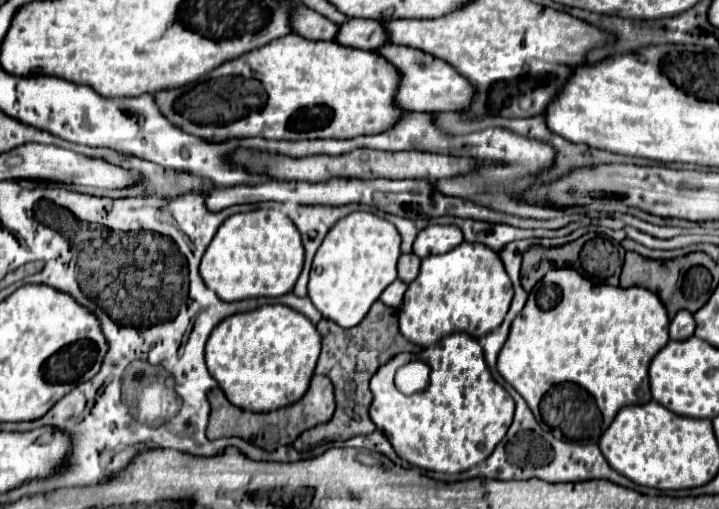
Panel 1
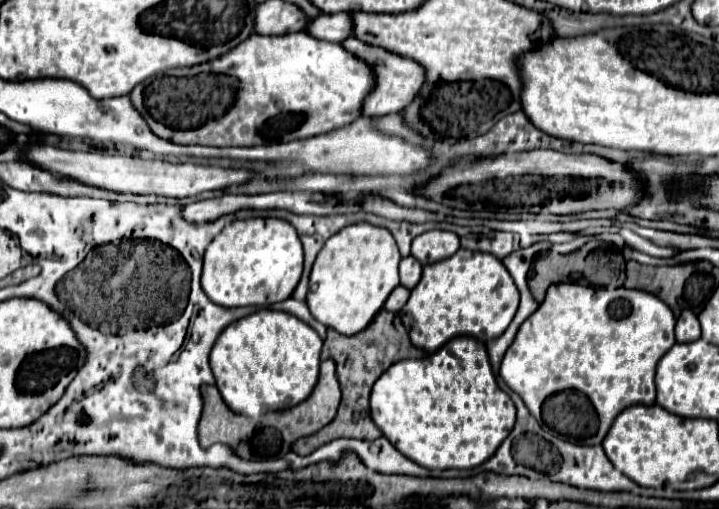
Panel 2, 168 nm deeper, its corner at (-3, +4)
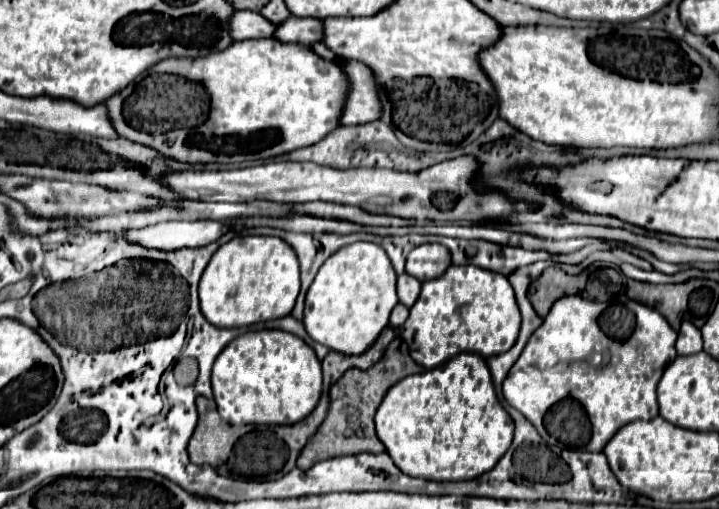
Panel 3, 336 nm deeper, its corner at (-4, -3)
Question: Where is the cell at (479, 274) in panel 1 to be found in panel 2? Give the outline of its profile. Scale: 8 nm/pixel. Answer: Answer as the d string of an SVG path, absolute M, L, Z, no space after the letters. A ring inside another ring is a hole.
M460 248L454 256L424 266L420 282L400 310L400 318L414 346L434 352L456 336L472 336L480 342L498 338L512 322L516 308L518 288L506 266L494 254Z

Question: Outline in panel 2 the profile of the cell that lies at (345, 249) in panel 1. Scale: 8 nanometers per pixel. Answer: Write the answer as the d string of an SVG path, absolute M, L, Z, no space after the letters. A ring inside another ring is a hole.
M356 222L344 226L320 250L312 274L306 304L314 318L340 334L356 334L364 330L378 310L384 306L388 294L398 286L400 252L388 228Z

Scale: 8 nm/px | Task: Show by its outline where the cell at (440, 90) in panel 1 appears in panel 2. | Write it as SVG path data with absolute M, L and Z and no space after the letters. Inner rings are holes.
M348 38L348 42L342 42L342 46L346 50L350 50L352 54L358 54L362 60L370 62L370 66L374 64L374 72L378 78L378 86L374 88L374 92L370 92L370 98L366 98L364 106L362 106L362 114L364 116L372 116L372 118L380 118L386 114L394 114L394 112L402 112L406 106L410 106L422 92L422 86L426 84L426 72L422 68L422 64L398 56L394 52L388 52L384 48L378 46L370 46L358 38Z

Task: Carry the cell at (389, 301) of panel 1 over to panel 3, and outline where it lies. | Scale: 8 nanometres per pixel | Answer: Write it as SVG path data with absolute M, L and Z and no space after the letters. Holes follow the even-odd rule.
M395 305L393 313L391 313L391 327L403 327L403 323L407 321L409 317L409 309L405 305Z

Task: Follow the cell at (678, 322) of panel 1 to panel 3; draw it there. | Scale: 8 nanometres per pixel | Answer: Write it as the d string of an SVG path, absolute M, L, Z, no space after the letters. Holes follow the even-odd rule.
M683 321L675 349L677 349L677 355L693 355L703 349L701 331L691 321Z

